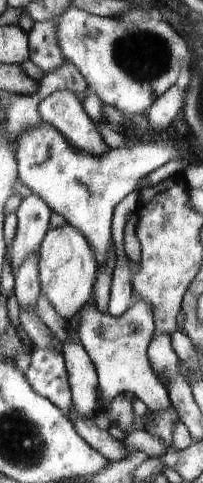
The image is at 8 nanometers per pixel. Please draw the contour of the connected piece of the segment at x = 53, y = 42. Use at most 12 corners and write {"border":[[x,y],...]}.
{"border":[[55,17],[36,22],[28,34],[29,59],[42,74],[65,61]]}

